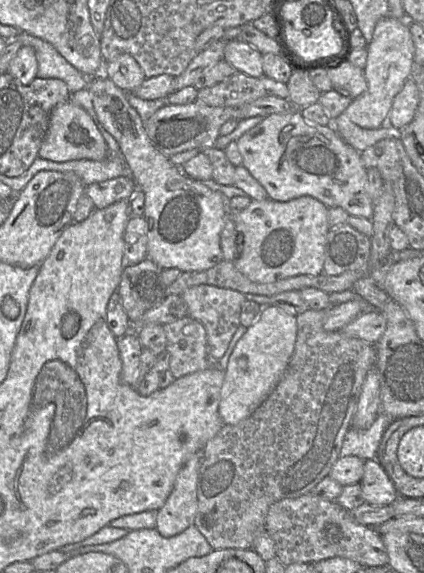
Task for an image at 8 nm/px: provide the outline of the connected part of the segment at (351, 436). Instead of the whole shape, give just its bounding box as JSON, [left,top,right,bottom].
[340,412,390,461]

